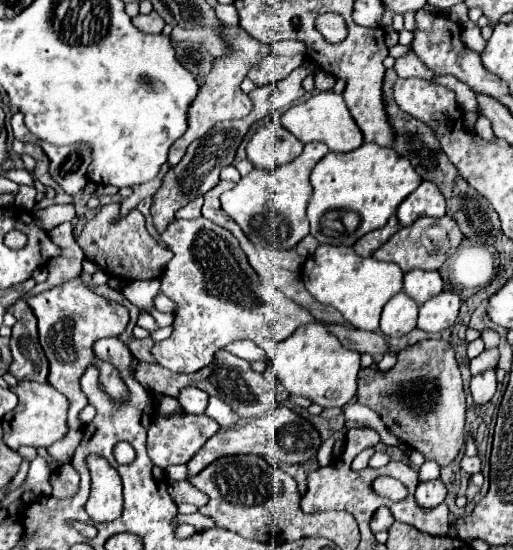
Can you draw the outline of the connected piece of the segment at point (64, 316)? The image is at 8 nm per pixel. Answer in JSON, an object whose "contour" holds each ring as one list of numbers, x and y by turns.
{"contour":[[80,278,70,280,38,296,32,296,28,298,28,304,38,318,38,334,44,338,44,352,50,366,48,384,52,384,58,392,62,392,70,402,70,408,68,408,70,432,64,440,58,440,56,444,48,446,48,456,52,458,52,462,48,462,48,468,58,470,62,464,72,460,72,454,76,446,80,444,82,424,78,420,78,412,88,404,88,400,84,392,80,392,78,380,84,374,84,368,94,362,92,344,106,336,120,336,128,324,128,310,120,304,114,304,114,302,110,304,108,300,100,298,98,294,88,290]]}

